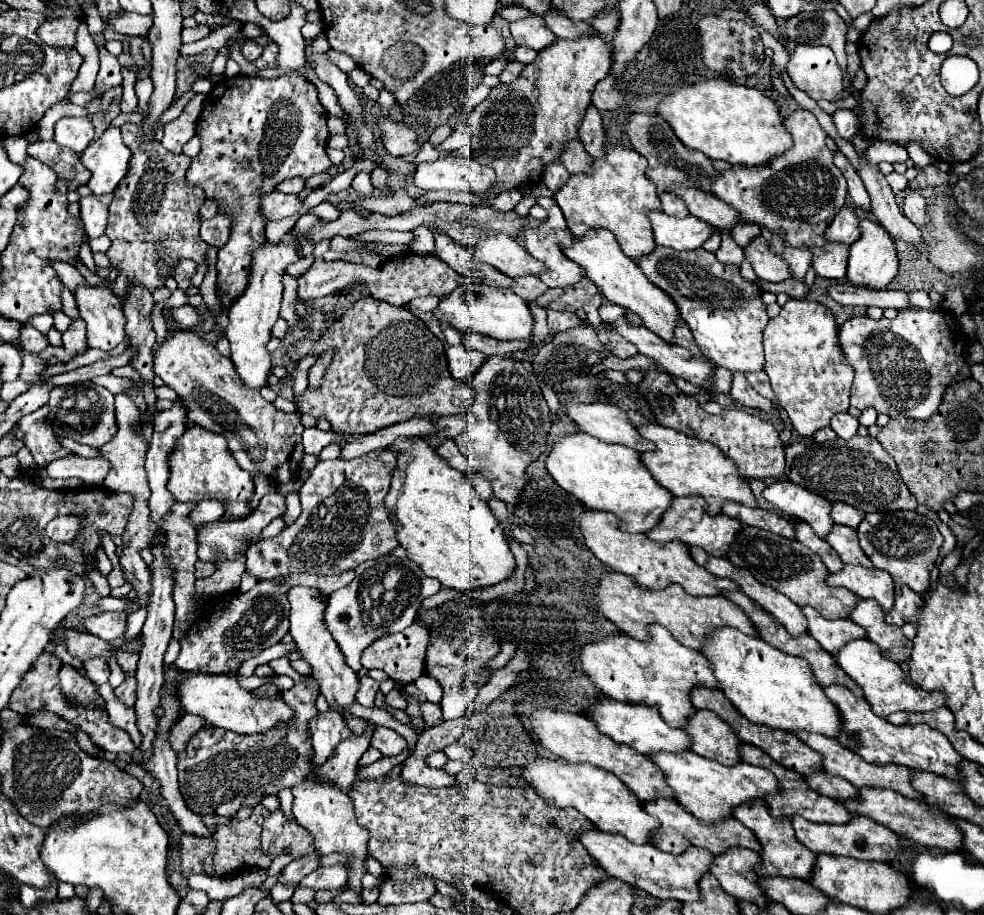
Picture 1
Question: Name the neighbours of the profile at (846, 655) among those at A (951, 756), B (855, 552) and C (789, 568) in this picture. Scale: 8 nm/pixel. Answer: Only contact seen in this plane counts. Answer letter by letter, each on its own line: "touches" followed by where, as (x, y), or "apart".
A: touches (872, 709)
B: apart
C: apart

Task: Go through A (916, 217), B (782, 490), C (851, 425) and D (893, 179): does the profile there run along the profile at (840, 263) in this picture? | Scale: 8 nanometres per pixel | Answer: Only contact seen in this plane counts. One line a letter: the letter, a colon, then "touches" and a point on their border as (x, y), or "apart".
A: apart
B: apart
C: apart
D: apart

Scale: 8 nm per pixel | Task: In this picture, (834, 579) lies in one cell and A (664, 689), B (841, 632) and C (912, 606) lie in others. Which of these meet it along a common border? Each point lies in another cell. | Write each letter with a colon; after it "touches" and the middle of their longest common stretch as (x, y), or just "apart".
A: apart
B: apart
C: touches (893, 603)

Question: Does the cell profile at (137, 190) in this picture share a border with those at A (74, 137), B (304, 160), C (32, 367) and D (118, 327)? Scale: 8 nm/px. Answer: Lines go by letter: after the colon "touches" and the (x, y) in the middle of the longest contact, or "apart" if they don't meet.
A: apart
B: touches (193, 182)
C: apart
D: touches (114, 294)

